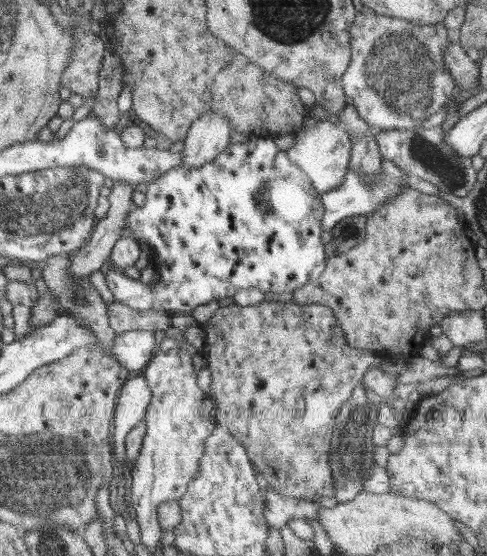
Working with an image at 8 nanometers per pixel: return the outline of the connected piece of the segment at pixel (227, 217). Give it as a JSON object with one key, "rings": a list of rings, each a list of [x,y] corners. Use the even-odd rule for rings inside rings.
{"rings":[[[251,137],[244,143],[232,143],[215,161],[208,163],[204,167],[188,169],[188,167],[176,166],[169,169],[160,179],[148,185],[145,195],[146,198],[142,207],[130,209],[128,229],[132,230],[132,236],[136,240],[140,239],[140,242],[144,241],[149,244],[156,254],[160,281],[156,285],[146,285],[140,279],[131,280],[123,274],[113,272],[105,274],[107,285],[115,296],[115,301],[136,308],[136,310],[164,310],[170,316],[174,314],[190,314],[198,306],[217,302],[226,297],[233,298],[238,289],[248,289],[248,287],[256,287],[264,295],[268,294],[268,292],[278,295],[284,292],[294,294],[298,288],[320,278],[328,265],[326,249],[322,244],[322,230],[324,230],[322,220],[324,220],[324,212],[326,212],[326,207],[322,203],[322,194],[318,193],[310,176],[289,159],[286,151],[282,151],[274,143],[273,138]]]}

